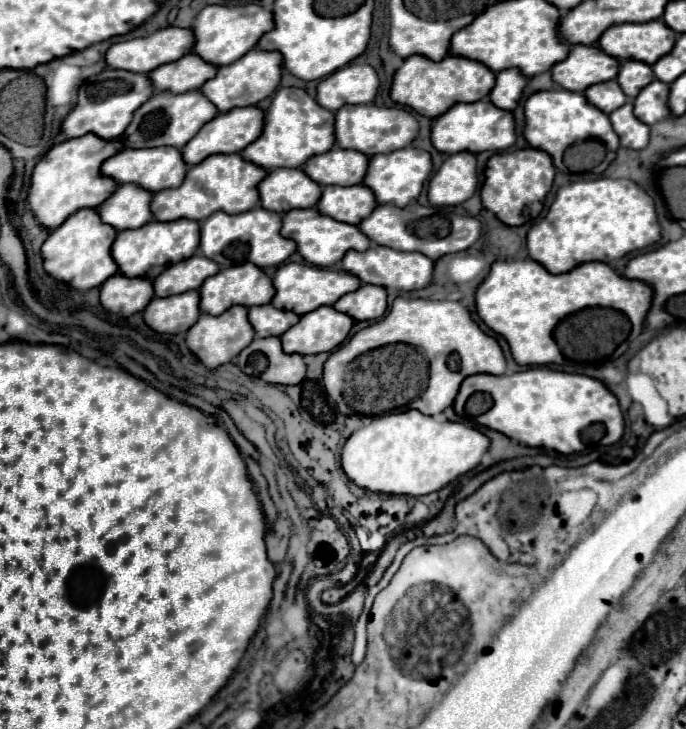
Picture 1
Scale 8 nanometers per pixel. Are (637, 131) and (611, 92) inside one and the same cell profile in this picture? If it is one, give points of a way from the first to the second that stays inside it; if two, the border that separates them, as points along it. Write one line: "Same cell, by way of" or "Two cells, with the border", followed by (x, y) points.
Two cells, with the border (609, 115), (614, 110), (621, 108), (624, 104), (626, 104), (627, 101), (630, 100)

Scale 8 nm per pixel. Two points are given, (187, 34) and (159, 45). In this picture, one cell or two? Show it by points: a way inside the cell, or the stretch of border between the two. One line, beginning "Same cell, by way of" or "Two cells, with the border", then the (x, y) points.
Same cell, by way of (172, 42)

